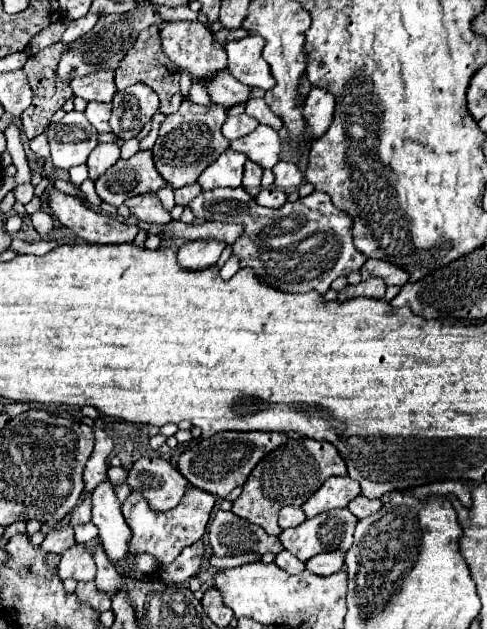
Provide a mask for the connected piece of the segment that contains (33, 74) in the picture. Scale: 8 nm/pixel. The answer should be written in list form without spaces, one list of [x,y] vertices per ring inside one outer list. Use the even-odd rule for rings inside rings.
[[[55,43],[55,45],[47,47],[47,49],[43,49],[43,51],[31,55],[31,57],[27,59],[25,67],[23,67],[23,71],[27,73],[27,79],[29,79],[31,87],[33,87],[33,101],[31,101],[31,105],[21,113],[21,129],[23,129],[23,135],[25,135],[27,139],[33,139],[33,137],[41,135],[41,133],[45,131],[45,127],[49,125],[53,113],[55,113],[57,109],[61,109],[63,103],[65,103],[69,97],[73,97],[69,83],[57,83],[57,79],[55,79],[55,67],[57,67],[57,61],[59,61],[61,53],[65,51],[65,47],[67,47],[67,45],[63,45],[63,43]]]

